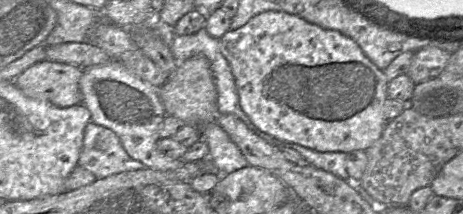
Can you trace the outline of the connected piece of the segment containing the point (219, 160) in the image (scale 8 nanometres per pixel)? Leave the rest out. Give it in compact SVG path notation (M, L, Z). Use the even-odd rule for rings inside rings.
M215 122L199 127L201 138L209 146L209 158L218 173L230 174L249 166L228 134Z

